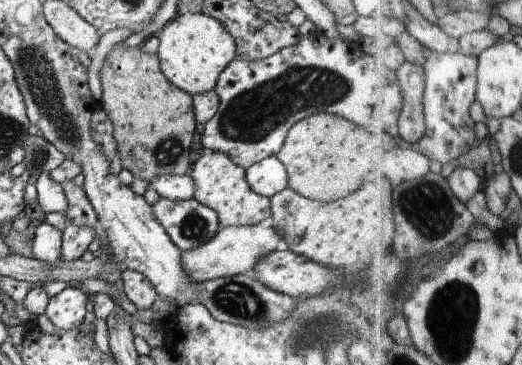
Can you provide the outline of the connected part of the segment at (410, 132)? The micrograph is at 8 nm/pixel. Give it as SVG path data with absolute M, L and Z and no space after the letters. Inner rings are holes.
M408 60L399 70L399 78L405 96L401 133L406 141L420 142L428 132L426 92L429 75L427 66Z

